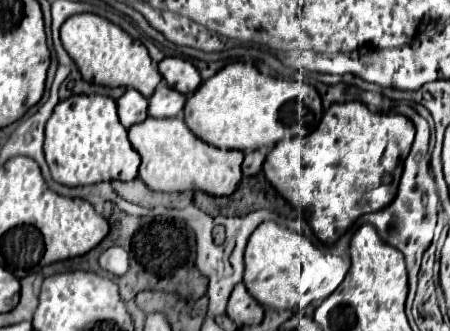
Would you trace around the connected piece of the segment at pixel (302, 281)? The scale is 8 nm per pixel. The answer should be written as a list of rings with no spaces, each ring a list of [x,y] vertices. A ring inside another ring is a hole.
[[[262,222],[248,240],[244,252],[244,286],[260,306],[274,310],[288,310],[300,304],[310,306],[328,298],[344,280],[350,268],[350,258],[334,256],[318,250],[306,236],[278,226],[276,222]]]

